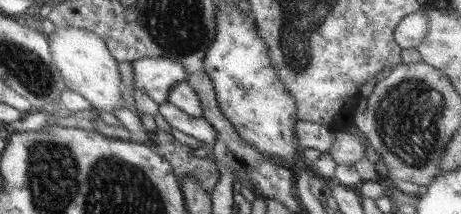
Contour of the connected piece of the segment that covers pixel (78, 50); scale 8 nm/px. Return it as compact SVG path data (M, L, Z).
M57 27L53 33L49 34L49 50L51 51L51 57L53 57L53 64L57 65L57 68L61 71L65 79L65 83L67 83L67 89L81 94L93 107L98 108L100 111L114 113L115 110L123 108L121 74L117 66L119 62L115 60L115 57L113 57L106 47L105 42L97 34L81 30L81 28Z

